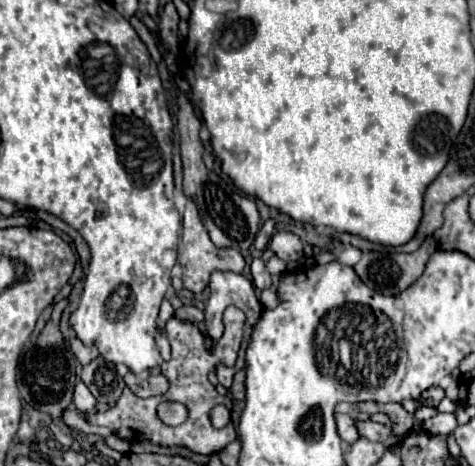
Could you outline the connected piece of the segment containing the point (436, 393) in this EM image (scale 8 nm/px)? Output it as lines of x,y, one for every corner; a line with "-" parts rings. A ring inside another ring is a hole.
432,386
432,388
428,388
428,390
422,392
422,396
418,398
418,402
420,404
428,404
428,406
438,406
444,396
446,394
444,394
444,390
440,386

